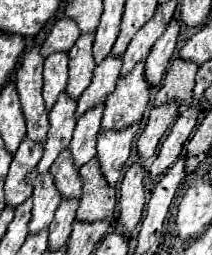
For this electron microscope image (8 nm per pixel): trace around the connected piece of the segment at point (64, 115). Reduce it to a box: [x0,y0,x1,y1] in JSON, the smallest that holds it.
[38,91,76,173]

